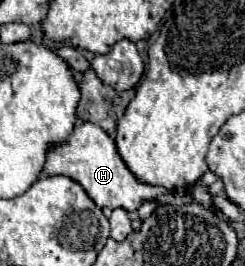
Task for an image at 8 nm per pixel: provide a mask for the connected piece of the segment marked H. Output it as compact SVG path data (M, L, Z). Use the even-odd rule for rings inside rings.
M88 121L78 123L74 127L72 137L64 145L58 145L56 149L48 151L44 175L66 175L66 177L78 181L98 207L110 207L110 209L122 207L126 211L136 211L144 201L156 201L156 203L176 205L176 207L180 207L184 203L198 203L198 205L212 209L216 215L222 215L220 209L212 205L214 195L208 193L208 187L204 187L202 183L194 183L192 193L188 193L186 187L166 189L166 187L154 187L154 185L142 183L122 161L114 139L102 127L88 123Z

